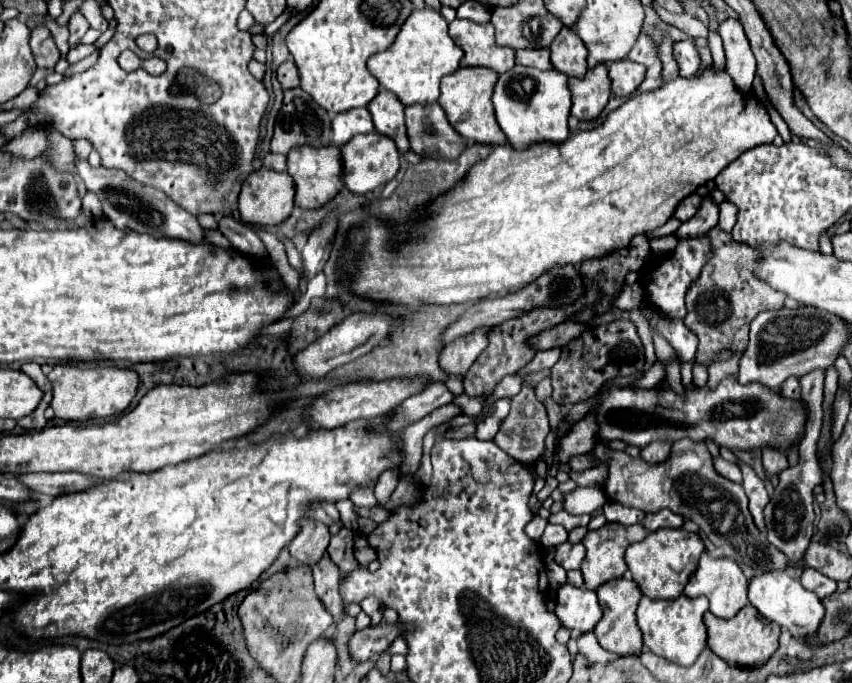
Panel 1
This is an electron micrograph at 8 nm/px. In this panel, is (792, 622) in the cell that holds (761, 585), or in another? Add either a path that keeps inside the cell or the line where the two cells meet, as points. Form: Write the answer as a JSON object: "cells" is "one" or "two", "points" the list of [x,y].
{"cells":"one","points":[[773,590],[780,616]]}

